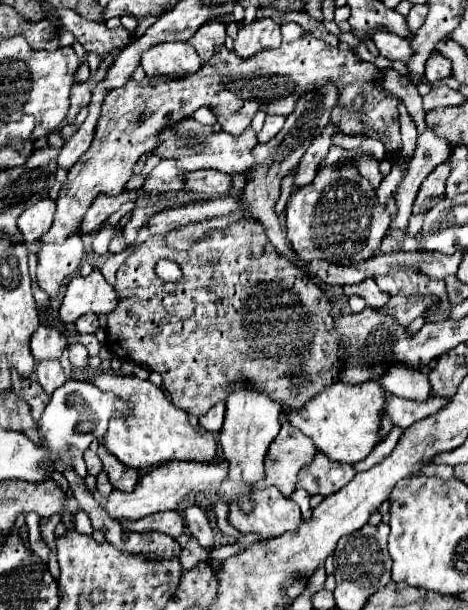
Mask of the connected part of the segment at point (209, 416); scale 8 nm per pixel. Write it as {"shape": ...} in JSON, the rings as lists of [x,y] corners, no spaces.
{"shape":[[[221,401],[221,403],[213,405],[213,407],[199,419],[199,423],[201,423],[201,427],[205,427],[207,431],[217,433],[217,431],[221,429],[221,425],[223,425],[223,415],[225,415],[225,403]]]}

